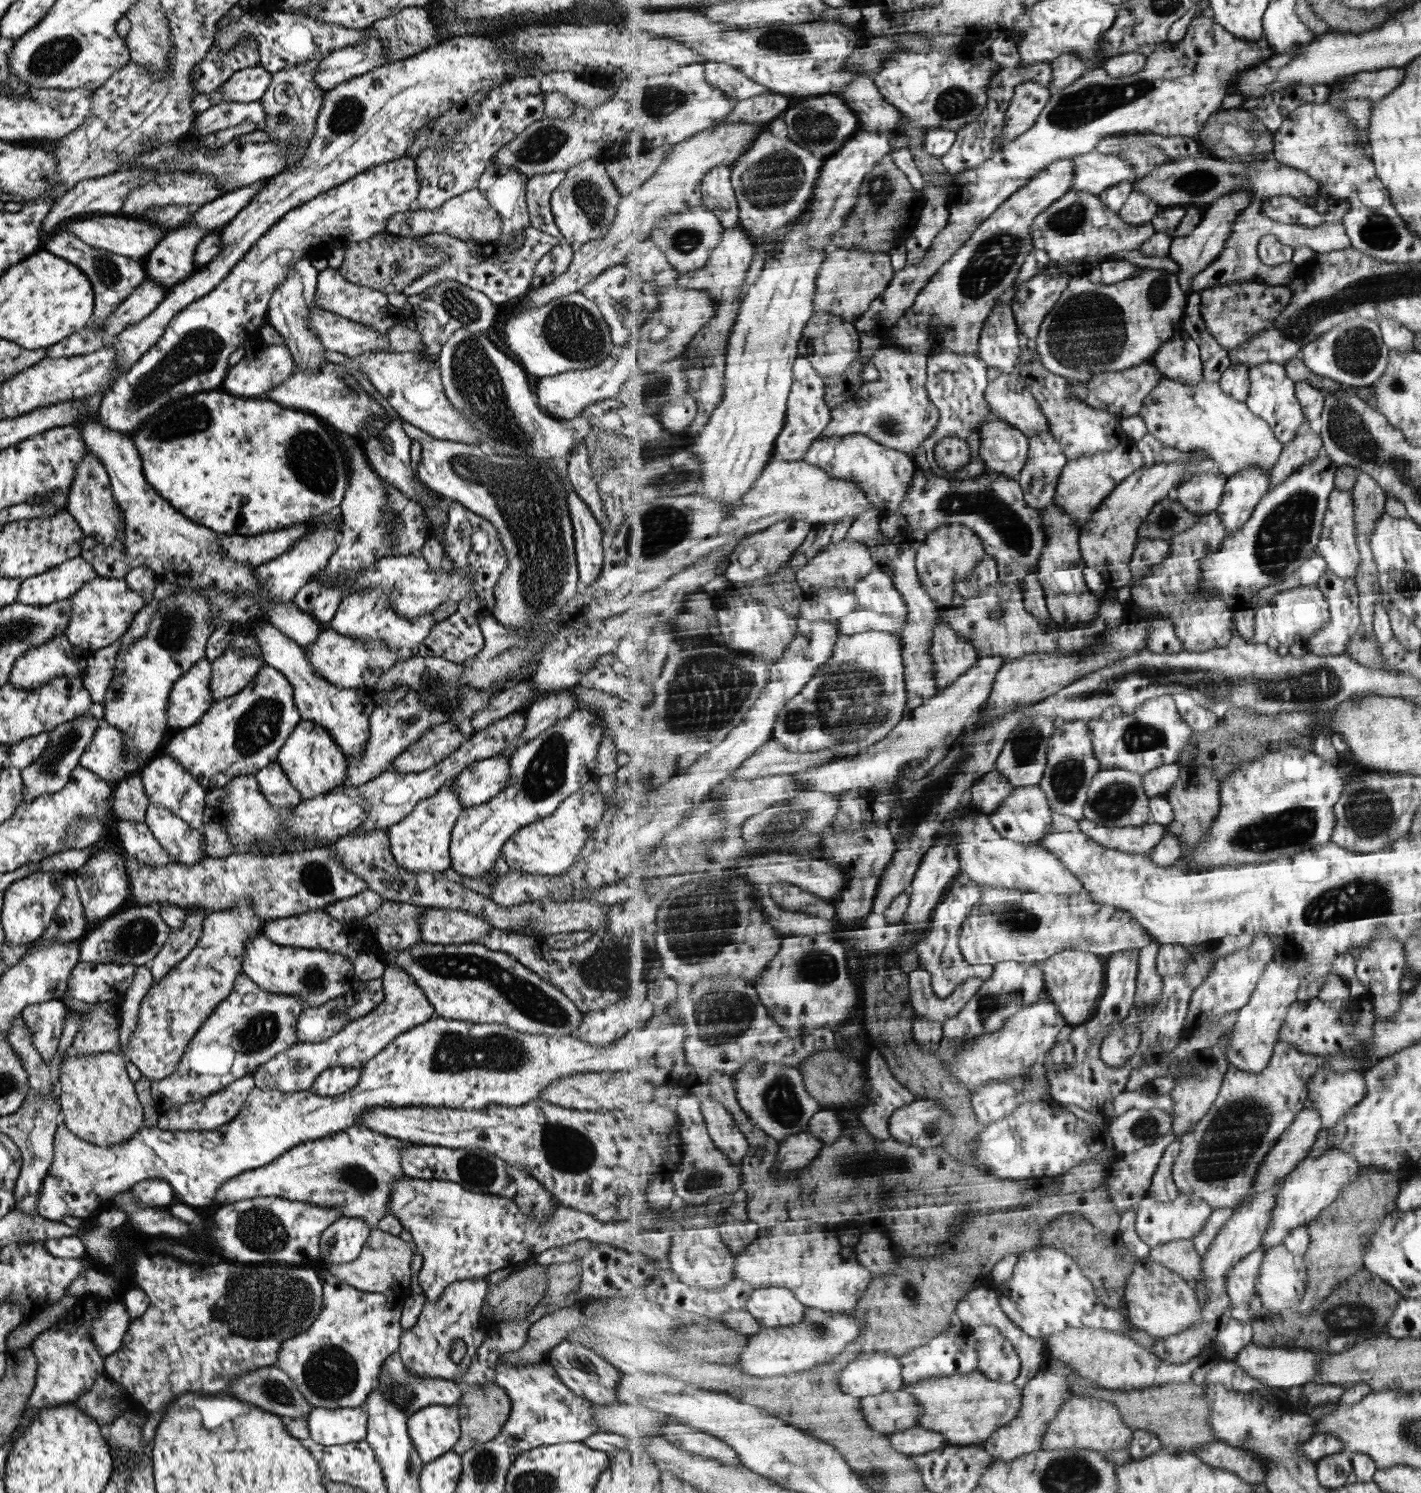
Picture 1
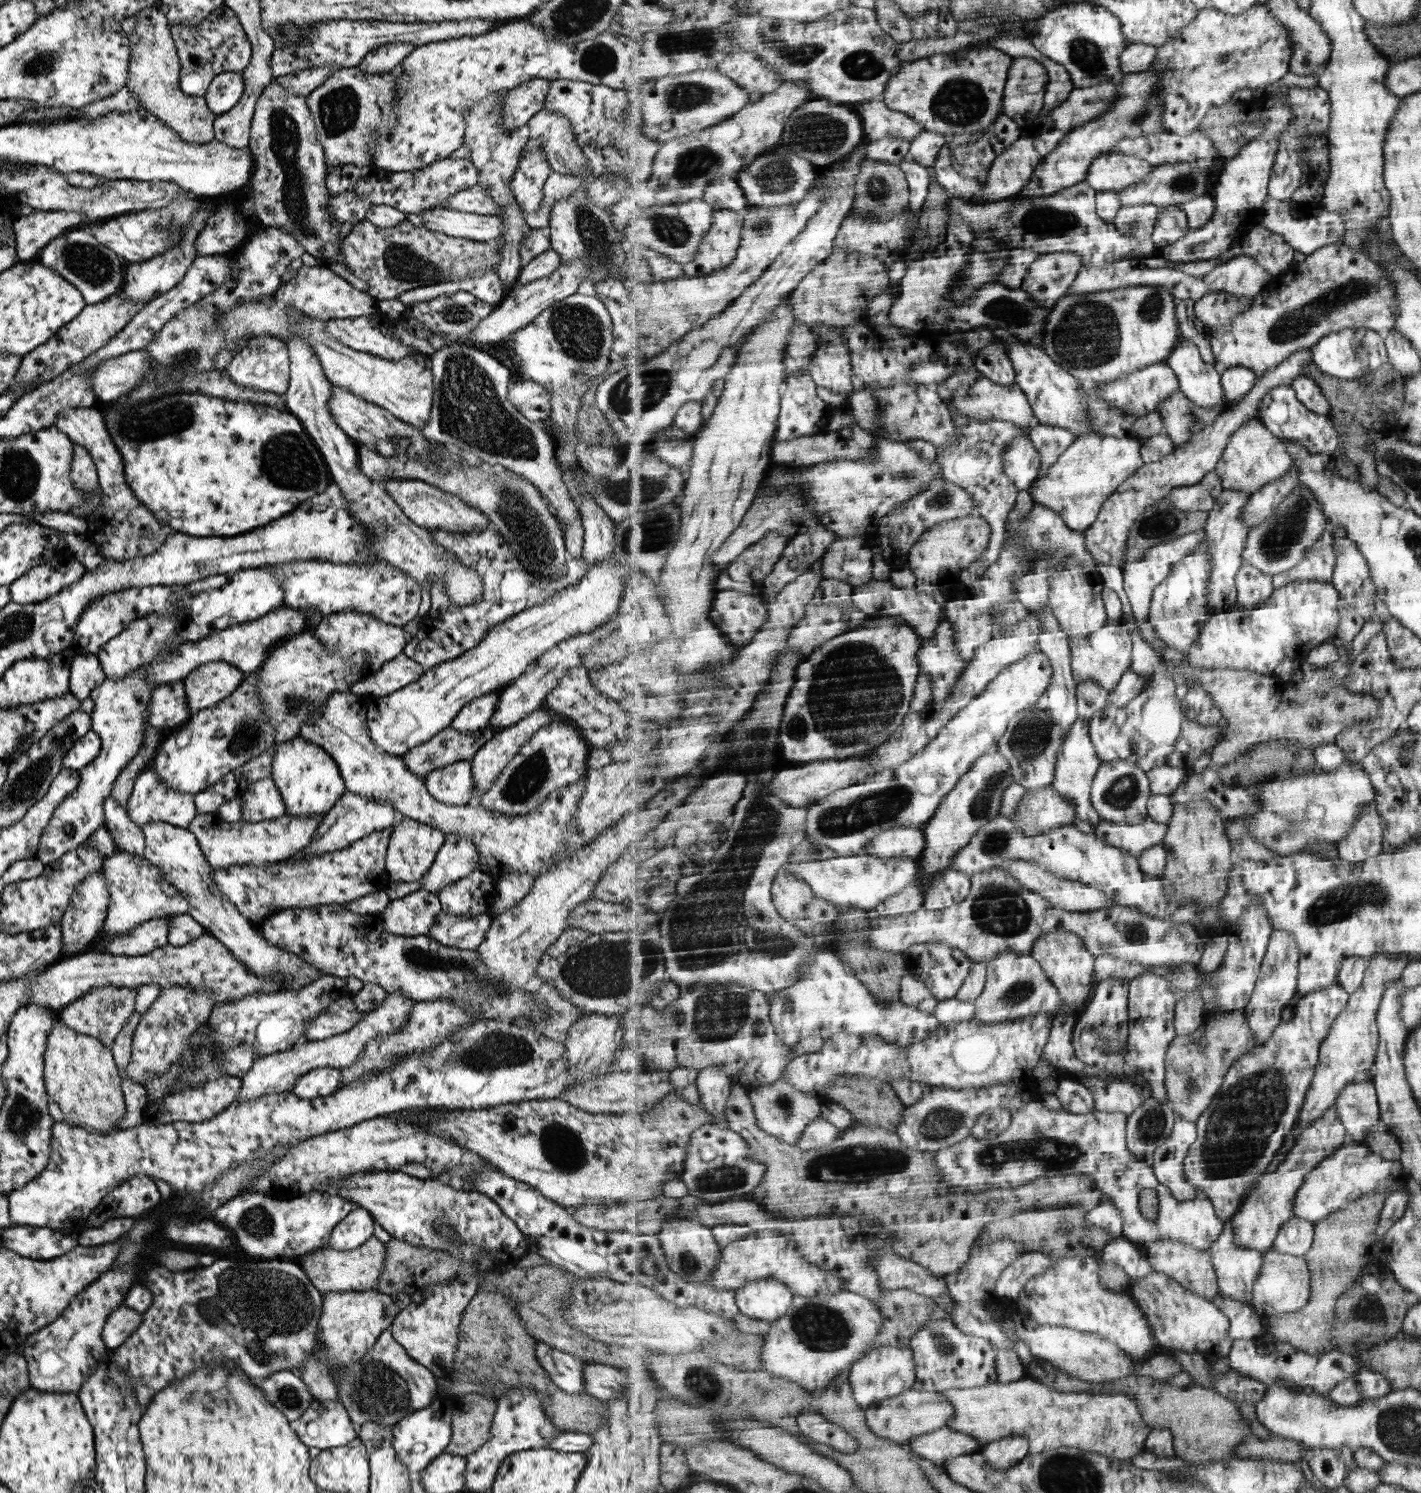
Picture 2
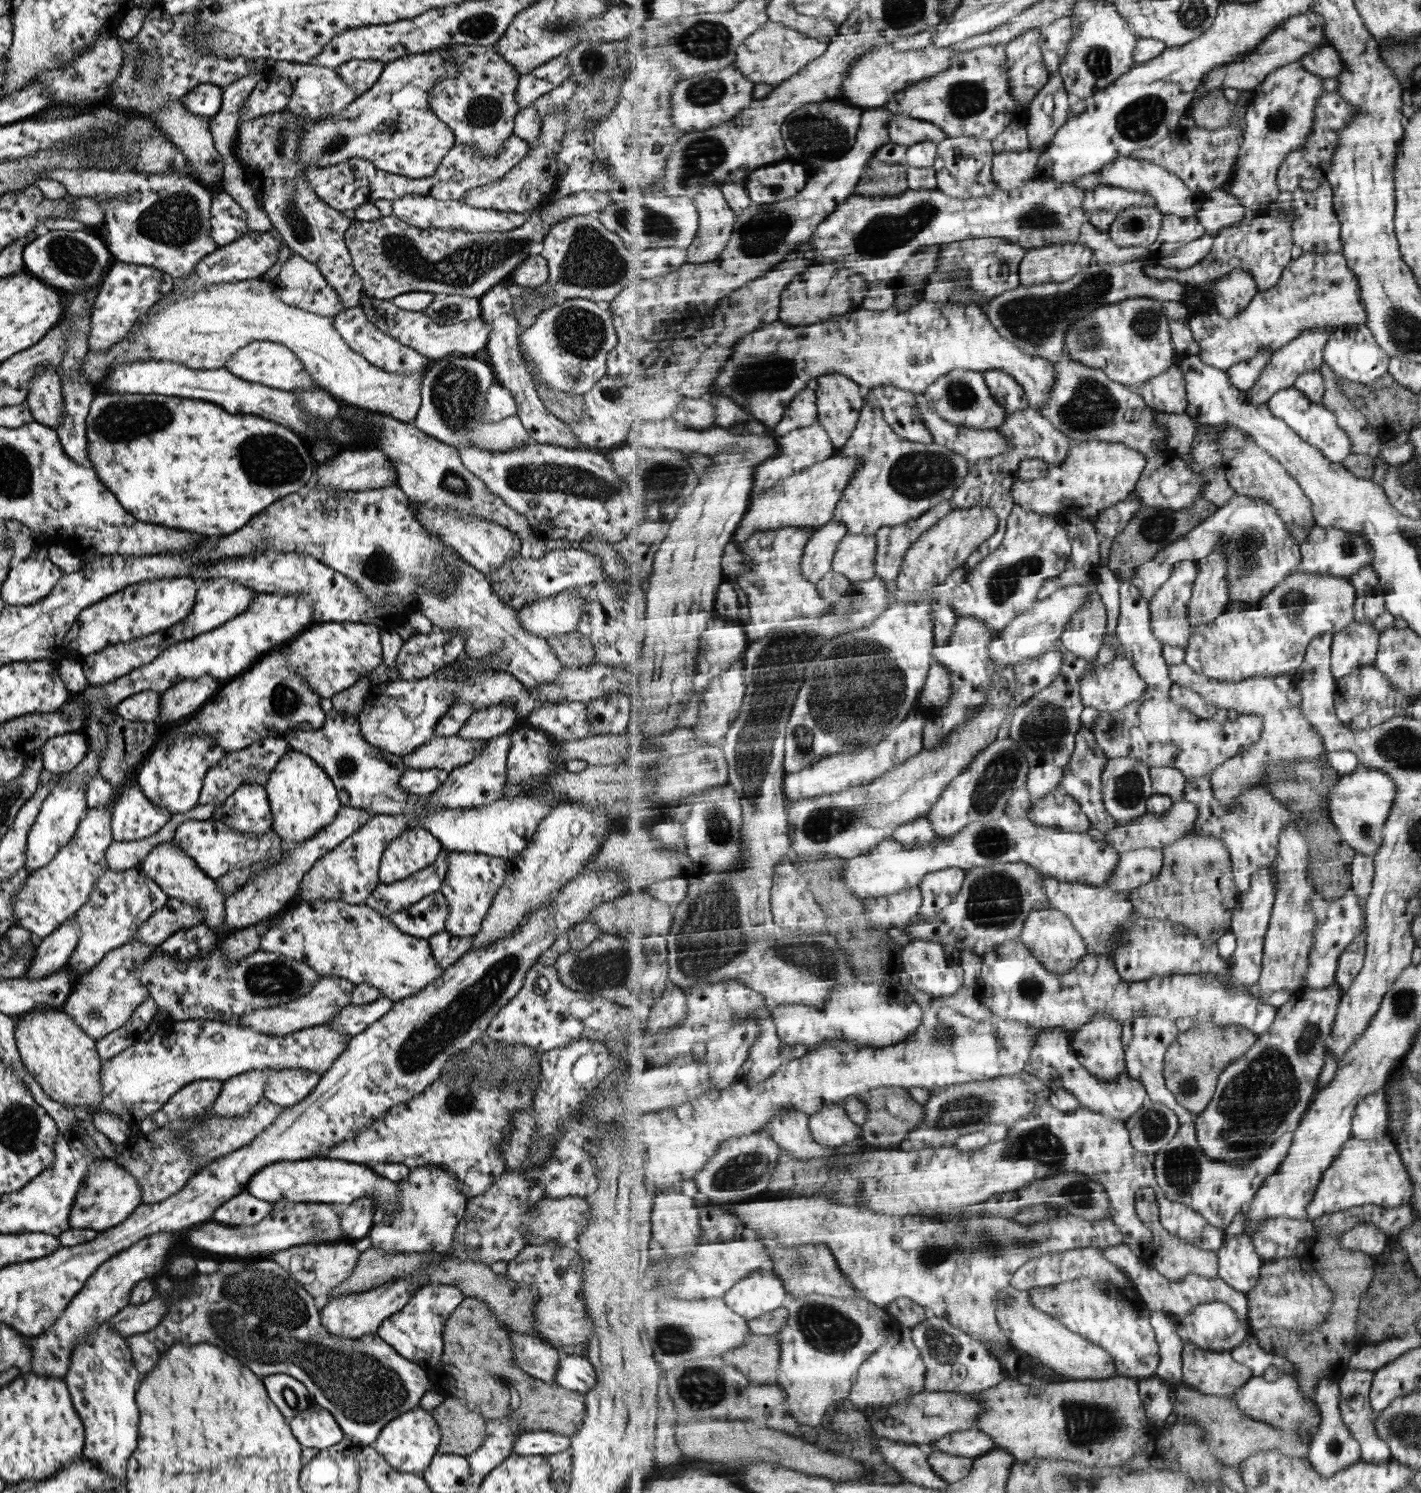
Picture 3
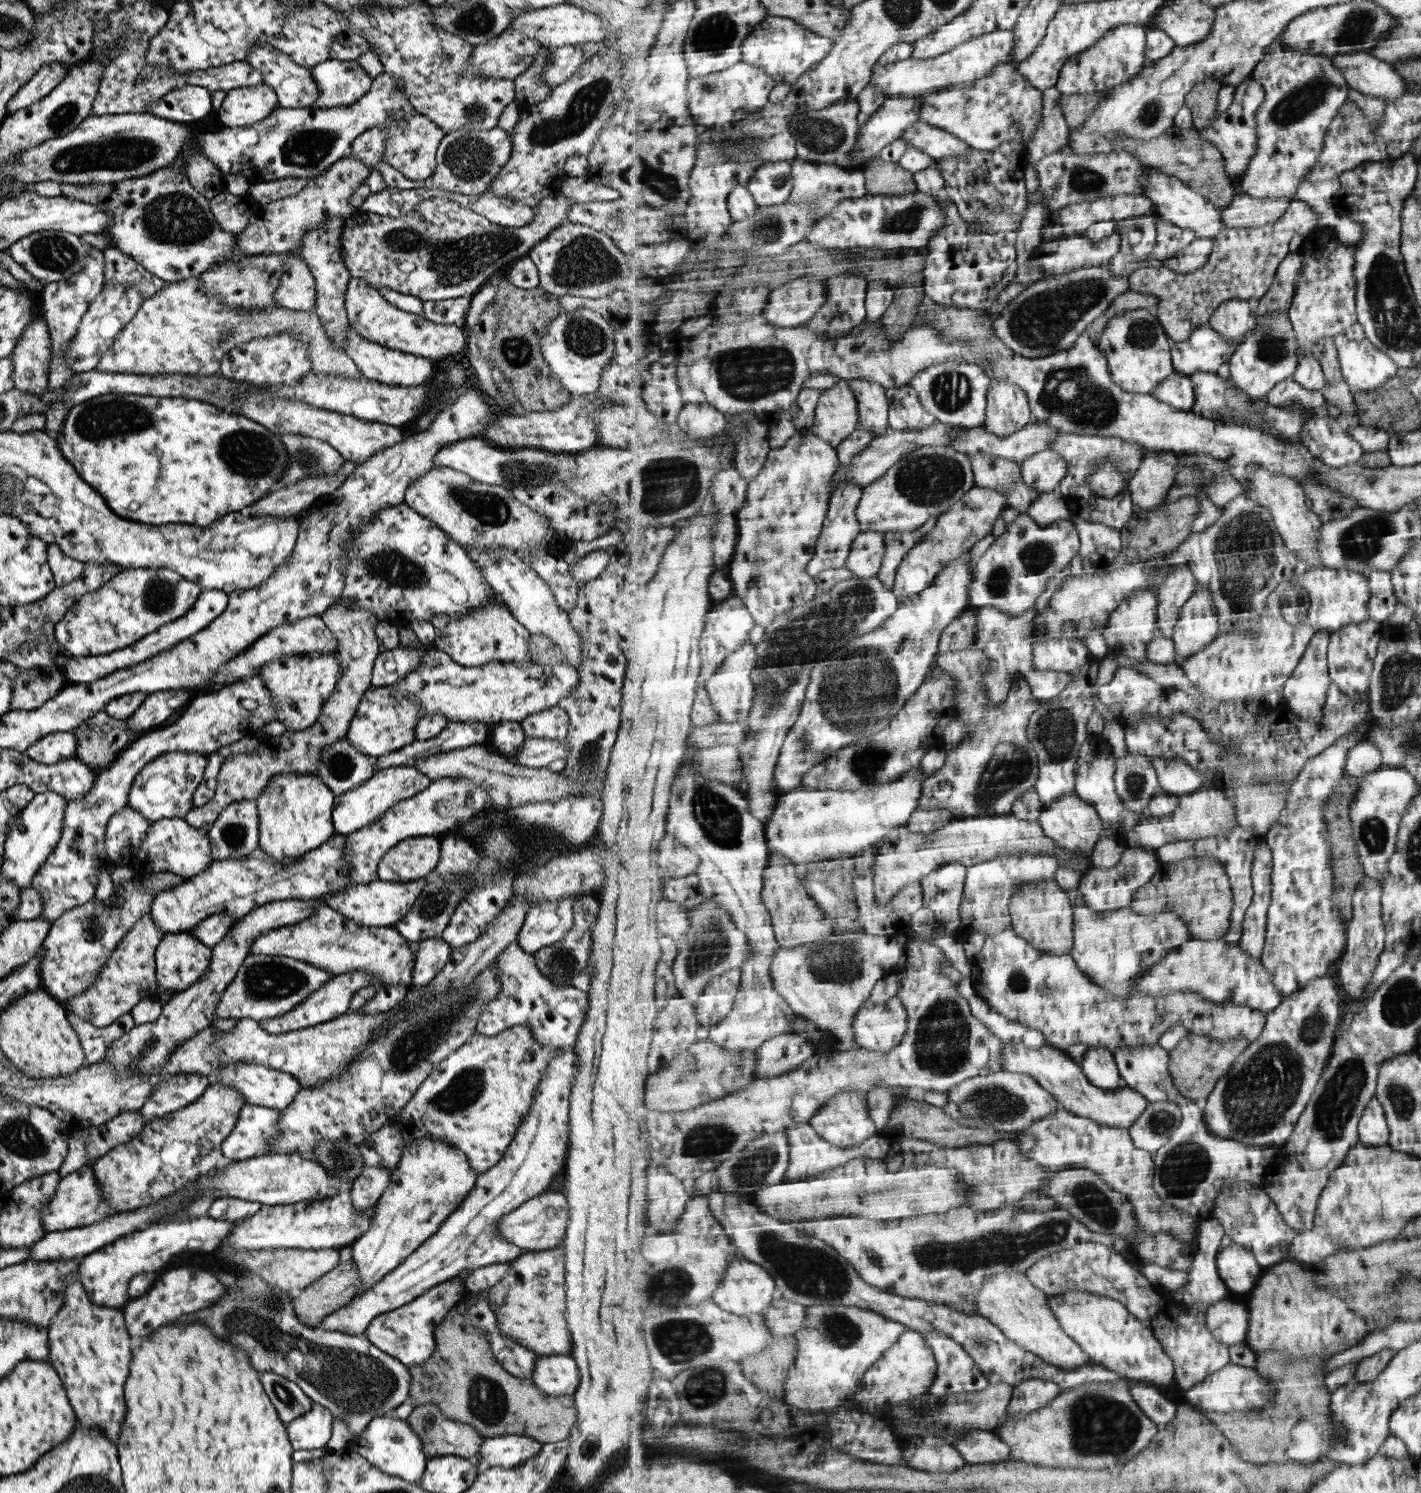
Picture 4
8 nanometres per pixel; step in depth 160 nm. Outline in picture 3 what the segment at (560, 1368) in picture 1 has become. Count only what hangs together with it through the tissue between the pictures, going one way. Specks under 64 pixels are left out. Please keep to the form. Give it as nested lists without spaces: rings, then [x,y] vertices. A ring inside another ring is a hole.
[[[509,1331],[509,1341],[511,1341],[513,1363],[525,1375],[555,1384],[554,1377],[557,1374],[559,1359],[562,1357],[557,1350],[537,1336],[513,1331]]]

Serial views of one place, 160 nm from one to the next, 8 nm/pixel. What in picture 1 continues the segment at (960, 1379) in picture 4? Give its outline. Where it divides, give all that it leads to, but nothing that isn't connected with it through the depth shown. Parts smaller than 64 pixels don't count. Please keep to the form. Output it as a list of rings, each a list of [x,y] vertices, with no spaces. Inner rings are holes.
[[[954,1321],[933,1341],[903,1355],[899,1358],[899,1362],[902,1363],[903,1379],[906,1384],[915,1384],[935,1377],[949,1377],[958,1373],[965,1375],[979,1370],[979,1342],[974,1338],[972,1328]]]

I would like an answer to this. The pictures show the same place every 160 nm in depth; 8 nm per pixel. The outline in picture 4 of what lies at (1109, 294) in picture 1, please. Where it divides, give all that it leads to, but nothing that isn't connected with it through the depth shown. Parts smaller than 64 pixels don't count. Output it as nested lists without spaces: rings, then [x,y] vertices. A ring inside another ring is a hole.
[[[1129,309],[1117,314],[1098,338],[1098,345],[1107,355],[1110,376],[1127,393],[1153,395],[1153,391],[1176,372],[1170,335],[1150,309]]]

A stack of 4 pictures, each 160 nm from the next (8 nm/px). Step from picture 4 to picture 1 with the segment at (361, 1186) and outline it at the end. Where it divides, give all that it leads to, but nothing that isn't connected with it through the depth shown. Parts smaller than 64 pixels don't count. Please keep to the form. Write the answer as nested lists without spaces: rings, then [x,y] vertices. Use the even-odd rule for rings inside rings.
[[[339,1217],[319,1237],[320,1261],[341,1264],[355,1260],[370,1229],[362,1218]]]

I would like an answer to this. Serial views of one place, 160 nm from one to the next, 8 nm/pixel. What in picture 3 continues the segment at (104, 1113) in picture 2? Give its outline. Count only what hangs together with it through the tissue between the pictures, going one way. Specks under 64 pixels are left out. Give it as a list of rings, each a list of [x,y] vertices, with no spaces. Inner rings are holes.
[[[41,1008],[25,1011],[16,1016],[13,1038],[15,1048],[20,1055],[20,1062],[24,1070],[29,1073],[41,1090],[51,1100],[62,1104],[65,1108],[87,1107],[90,1111],[100,1105],[101,1089],[98,1072],[102,1060],[95,1050],[95,1041],[89,1038],[60,1008]]]

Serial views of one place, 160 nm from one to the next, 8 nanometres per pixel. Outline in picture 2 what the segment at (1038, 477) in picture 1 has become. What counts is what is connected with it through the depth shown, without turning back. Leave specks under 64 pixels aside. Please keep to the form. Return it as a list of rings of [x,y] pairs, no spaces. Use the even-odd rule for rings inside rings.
[[[1037,423],[1031,431],[1030,438],[1043,458],[1041,476],[1047,474],[1048,468],[1051,468],[1051,465],[1055,464],[1076,440],[1075,434],[1071,434],[1069,429]]]

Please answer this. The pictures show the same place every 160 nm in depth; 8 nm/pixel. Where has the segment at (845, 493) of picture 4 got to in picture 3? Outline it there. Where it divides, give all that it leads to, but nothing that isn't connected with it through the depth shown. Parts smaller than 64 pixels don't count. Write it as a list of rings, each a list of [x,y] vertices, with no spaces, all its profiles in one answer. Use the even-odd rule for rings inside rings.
[[[835,519],[825,528],[813,532],[802,560],[802,574],[807,580],[817,584],[828,572],[833,571],[835,553],[847,535],[847,526]]]

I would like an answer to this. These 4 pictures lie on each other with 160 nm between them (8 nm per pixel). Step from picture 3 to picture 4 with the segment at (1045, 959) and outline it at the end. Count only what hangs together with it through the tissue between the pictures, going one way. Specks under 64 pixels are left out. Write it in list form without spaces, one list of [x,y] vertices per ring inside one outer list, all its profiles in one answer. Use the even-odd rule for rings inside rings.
[[[1056,881],[1026,884],[1015,892],[1014,901],[1010,903],[1010,916],[1013,917],[1013,928],[1017,935],[1027,939],[1043,953],[1055,956],[1071,955],[1074,950],[1074,906],[1070,896]]]

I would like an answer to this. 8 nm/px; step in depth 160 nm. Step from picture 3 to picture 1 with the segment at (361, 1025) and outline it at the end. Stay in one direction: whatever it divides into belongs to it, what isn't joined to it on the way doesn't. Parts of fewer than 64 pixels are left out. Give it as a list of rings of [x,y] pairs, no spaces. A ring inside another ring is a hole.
[[[339,996],[321,1007],[306,1008],[296,1020],[297,1042],[316,1043],[339,1032],[348,1022],[348,996]]]

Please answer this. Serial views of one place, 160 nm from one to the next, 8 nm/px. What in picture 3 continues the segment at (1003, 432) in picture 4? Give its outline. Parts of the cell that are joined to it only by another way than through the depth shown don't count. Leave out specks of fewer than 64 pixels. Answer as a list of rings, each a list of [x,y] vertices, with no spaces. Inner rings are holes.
[[[989,370],[984,373],[987,385],[995,400],[1007,407],[1009,417],[1030,408],[1029,398],[1023,386],[1003,370]]]

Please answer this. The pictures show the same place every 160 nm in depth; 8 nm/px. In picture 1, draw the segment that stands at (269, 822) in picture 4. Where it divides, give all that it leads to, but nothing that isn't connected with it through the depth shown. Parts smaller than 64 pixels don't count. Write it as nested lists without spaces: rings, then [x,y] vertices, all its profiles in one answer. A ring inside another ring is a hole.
[[[300,720],[295,725],[279,748],[275,761],[285,773],[289,784],[299,793],[301,801],[331,792],[342,785],[347,767],[328,731],[310,720]]]

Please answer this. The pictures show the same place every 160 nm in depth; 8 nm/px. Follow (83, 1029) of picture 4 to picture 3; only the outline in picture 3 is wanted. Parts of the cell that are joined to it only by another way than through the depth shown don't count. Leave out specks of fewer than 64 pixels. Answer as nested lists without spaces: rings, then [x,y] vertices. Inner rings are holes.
[[[147,996],[147,999],[135,1008],[117,1030],[112,1030],[108,1035],[94,1039],[95,1050],[100,1059],[106,1061],[108,1058],[119,1054],[124,1048],[141,1040],[142,1034],[148,1028],[152,1016],[157,1010],[159,1009],[155,1001]]]

